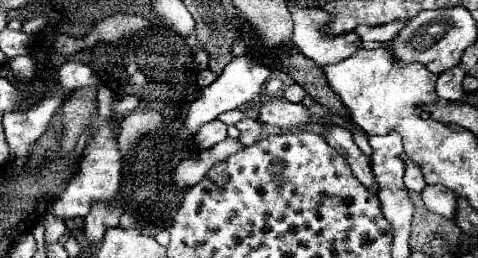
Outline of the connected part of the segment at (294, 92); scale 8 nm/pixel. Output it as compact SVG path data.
M291 84L289 88L285 88L285 100L289 102L301 102L305 98L305 90L299 84Z

